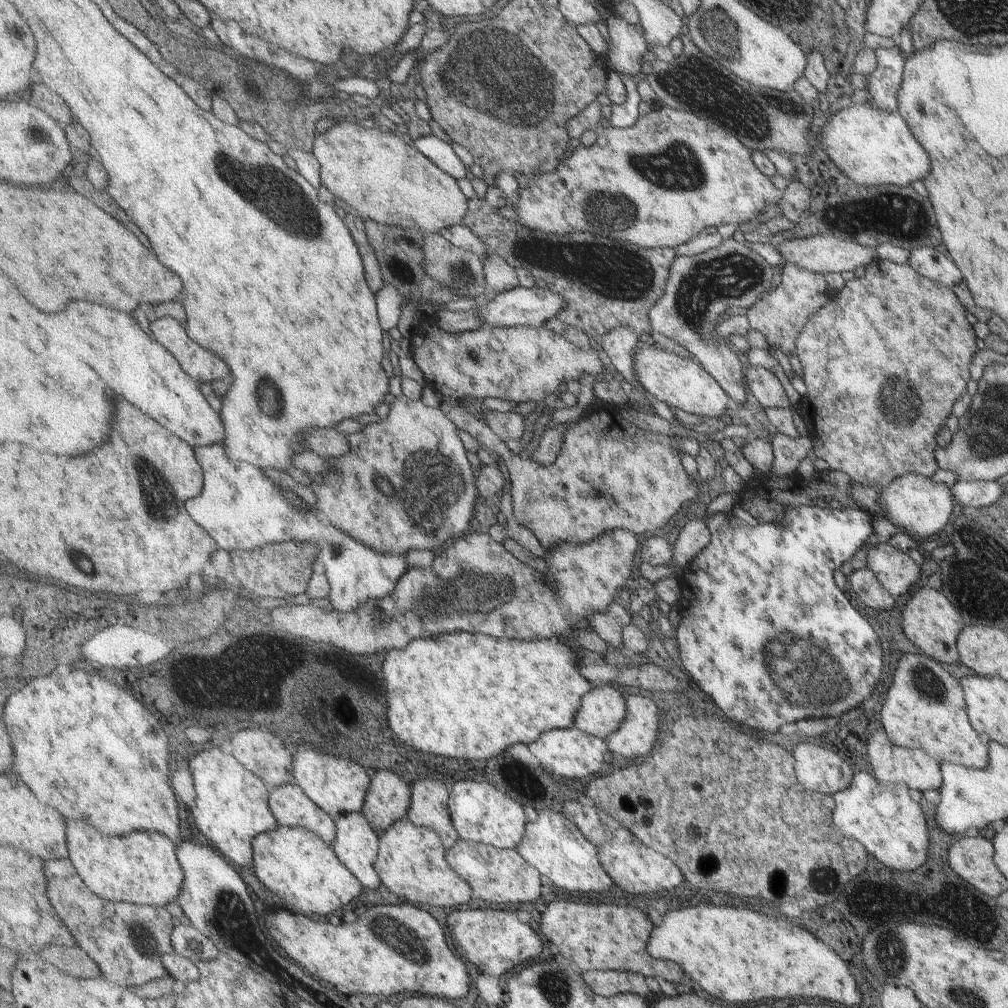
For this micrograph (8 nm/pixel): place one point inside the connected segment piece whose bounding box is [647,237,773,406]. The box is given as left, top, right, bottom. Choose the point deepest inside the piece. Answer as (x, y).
(699, 287)

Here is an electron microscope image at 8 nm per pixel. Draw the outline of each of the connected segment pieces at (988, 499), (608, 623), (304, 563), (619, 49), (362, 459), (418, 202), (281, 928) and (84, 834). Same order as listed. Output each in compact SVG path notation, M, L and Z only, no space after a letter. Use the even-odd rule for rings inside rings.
M956 481L951 486L952 500L959 506L987 507L1001 497L1000 486L995 481Z
M613 602L605 612L592 616L592 628L603 641L621 644L621 631L629 623L630 615L624 602Z
M305 540L271 543L265 548L252 551L235 550L230 555L234 572L245 586L253 590L254 596L261 599L263 597L287 598L303 594L318 565L319 552L320 546Z
M614 13L607 20L609 32L609 48L607 56L615 70L633 77L639 72L639 64L643 60L645 48L644 36Z
M405 396L397 398L397 400L390 406L390 413L386 419L381 422L375 422L363 427L360 432L347 435L350 442L350 452L341 457L329 457L328 472L322 477L316 475L316 482L312 485L313 495L317 499L317 508L325 521L331 522L343 532L349 533L356 541L361 541L364 545L372 548L375 552L384 553L385 555L403 555L407 554L409 550L430 550L437 555L444 551L449 544L453 544L455 539L465 538L467 532L471 531L471 522L475 517L476 504L479 500L478 480L475 480L473 468L467 460L467 452L463 442L457 436L457 426L441 412L439 408L427 408L421 400L413 401ZM385 478L393 484L395 488L395 496L387 496L377 488L377 482Z
M350 118L336 121L329 130L317 136L319 138L315 138L313 156L321 164L322 186L361 215L379 216L373 218L378 223L412 229L422 228L424 233L439 233L459 225L467 216L469 199L461 192L457 179L429 160L410 139L387 132L386 128L376 125L370 129L364 128L360 122Z
M373 906L353 924L331 924L327 918L313 920L303 914L293 914L291 910L277 910L270 912L266 919L266 926L273 935L275 944L281 947L283 953L293 959L299 966L303 966L311 976L317 976L325 980L327 984L338 988L344 994L422 994L434 997L451 998L461 1000L467 996L469 988L469 972L463 960L459 960L453 950L449 948L445 940L445 932L429 912L411 906Z
M69 820L69 850L73 864L77 866L87 886L108 901L121 900L134 905L151 904L164 907L178 898L184 887L186 876L180 858L175 854L174 840L157 832L133 832L127 838L107 836L105 844L105 838L87 822ZM123 854L135 858L141 856L143 860L123 860Z

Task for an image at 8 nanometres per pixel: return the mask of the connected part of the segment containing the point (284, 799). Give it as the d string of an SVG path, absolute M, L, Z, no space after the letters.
M293 782L272 788L270 796L273 814L277 816L277 820L281 820L283 826L311 828L327 844L335 842L337 819L314 803L299 783Z

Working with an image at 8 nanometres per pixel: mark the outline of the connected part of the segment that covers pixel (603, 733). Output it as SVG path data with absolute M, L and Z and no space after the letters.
M609 685L595 687L582 700L575 727L589 734L608 739L621 720L621 692Z

